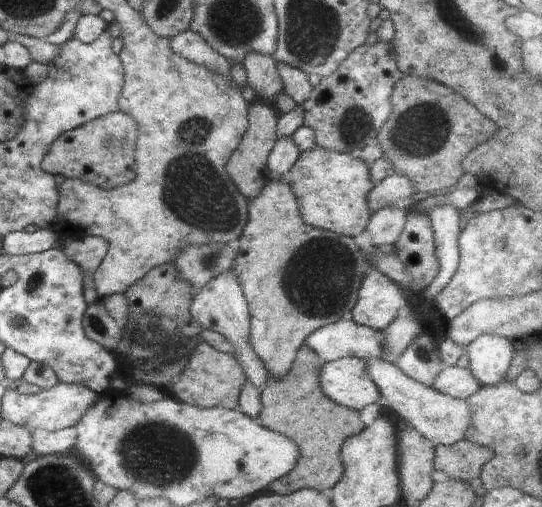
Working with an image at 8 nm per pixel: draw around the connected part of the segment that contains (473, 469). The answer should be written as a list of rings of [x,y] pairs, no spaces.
[[[455,444],[455,448],[439,448],[435,452],[435,468],[443,468],[447,476],[459,480],[473,480],[479,476],[481,466],[493,458],[489,448],[477,444]]]

